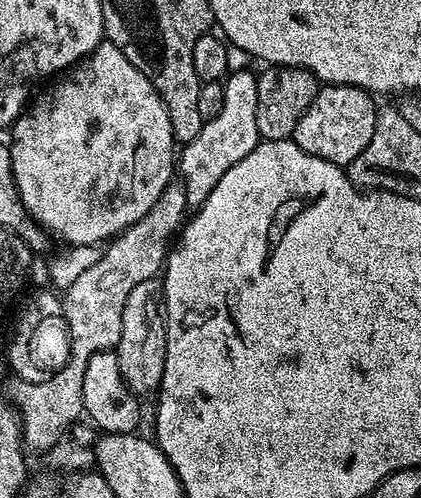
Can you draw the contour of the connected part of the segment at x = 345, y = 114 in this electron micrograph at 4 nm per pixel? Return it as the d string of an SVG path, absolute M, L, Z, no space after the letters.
M323 84L316 99L312 99L308 111L300 115L300 123L296 123L292 138L296 147L333 165L350 165L352 159L356 159L356 155L360 155L360 151L368 147L368 139L372 139L372 127L376 127L378 114L374 101L371 94L355 85Z

